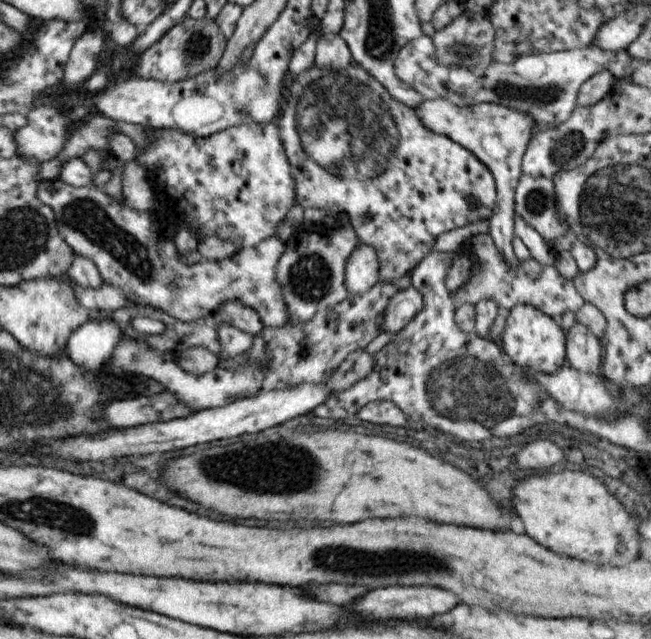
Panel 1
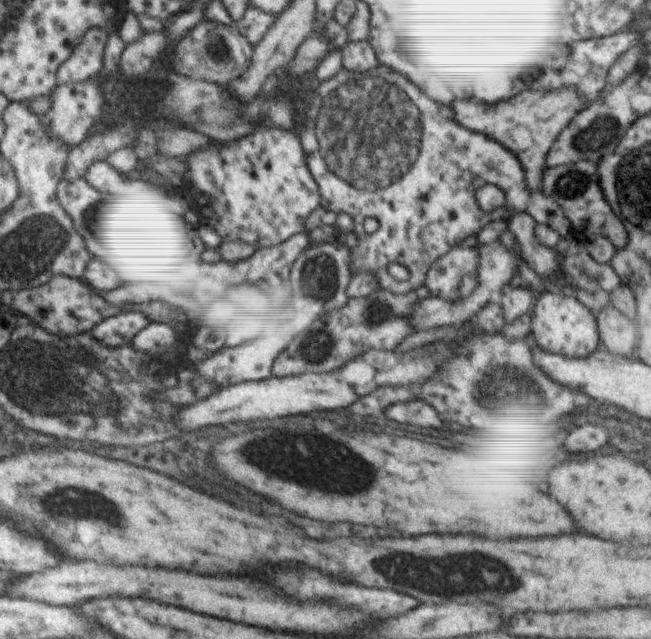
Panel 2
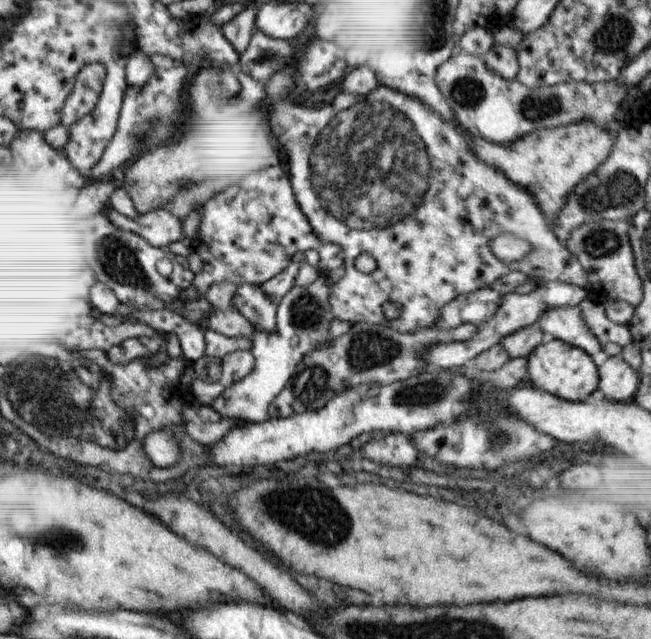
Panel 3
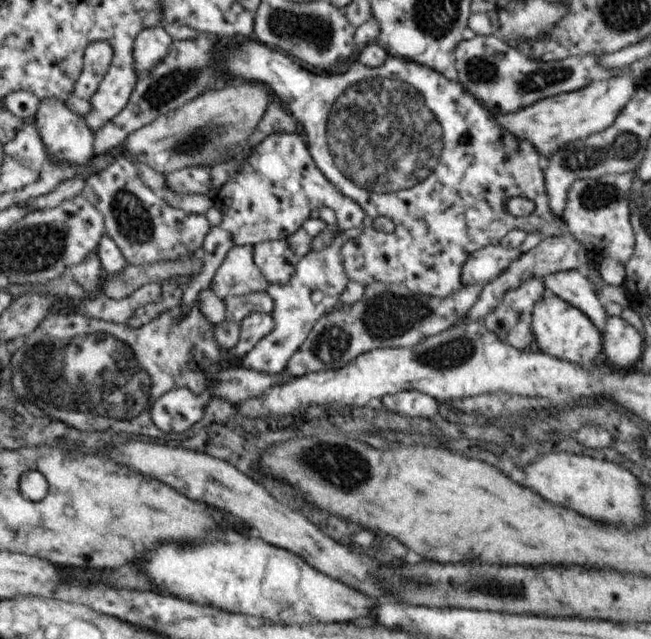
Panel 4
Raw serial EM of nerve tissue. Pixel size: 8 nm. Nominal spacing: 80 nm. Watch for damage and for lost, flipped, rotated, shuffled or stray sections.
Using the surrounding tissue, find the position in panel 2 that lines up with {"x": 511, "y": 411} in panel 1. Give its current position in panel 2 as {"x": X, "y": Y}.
{"x": 554, "y": 407}

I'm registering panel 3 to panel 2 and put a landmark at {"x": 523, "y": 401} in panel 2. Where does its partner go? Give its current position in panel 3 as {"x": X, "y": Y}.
{"x": 511, "y": 443}

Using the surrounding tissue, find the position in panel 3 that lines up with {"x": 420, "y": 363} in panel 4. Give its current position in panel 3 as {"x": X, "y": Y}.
{"x": 397, "y": 400}

